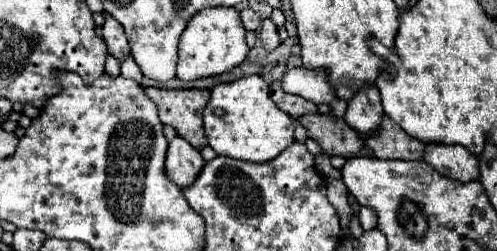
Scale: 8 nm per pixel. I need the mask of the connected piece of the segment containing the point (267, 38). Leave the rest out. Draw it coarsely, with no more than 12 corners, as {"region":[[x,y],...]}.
{"region":[[270,19],[262,21],[260,43],[266,51],[280,45],[278,29]]}

